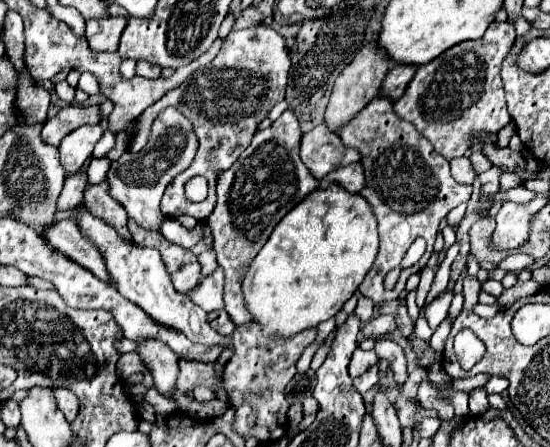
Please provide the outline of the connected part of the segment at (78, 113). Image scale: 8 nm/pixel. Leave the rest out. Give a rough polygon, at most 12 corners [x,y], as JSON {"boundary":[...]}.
{"boundary":[[69,105],[47,119],[41,137],[59,145],[81,125],[99,123],[99,107]]}

